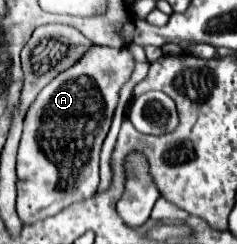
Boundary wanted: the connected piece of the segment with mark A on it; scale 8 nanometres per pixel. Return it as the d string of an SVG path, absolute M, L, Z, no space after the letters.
M94 46L90 48L72 68L58 74L50 84L42 88L38 98L30 104L24 118L24 132L18 148L18 216L24 224L44 220L58 214L76 200L90 198L100 184L98 162L100 148L110 130L112 114L118 102L120 86L130 78L134 68L134 58L126 48Z

